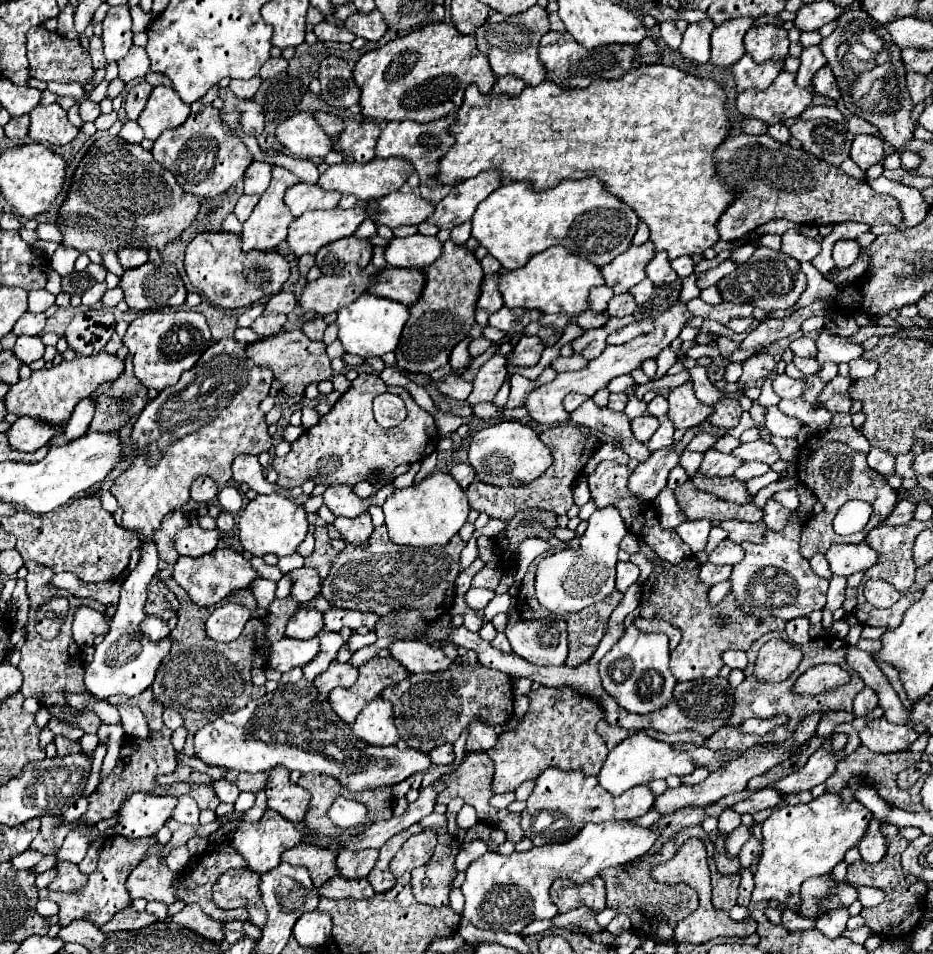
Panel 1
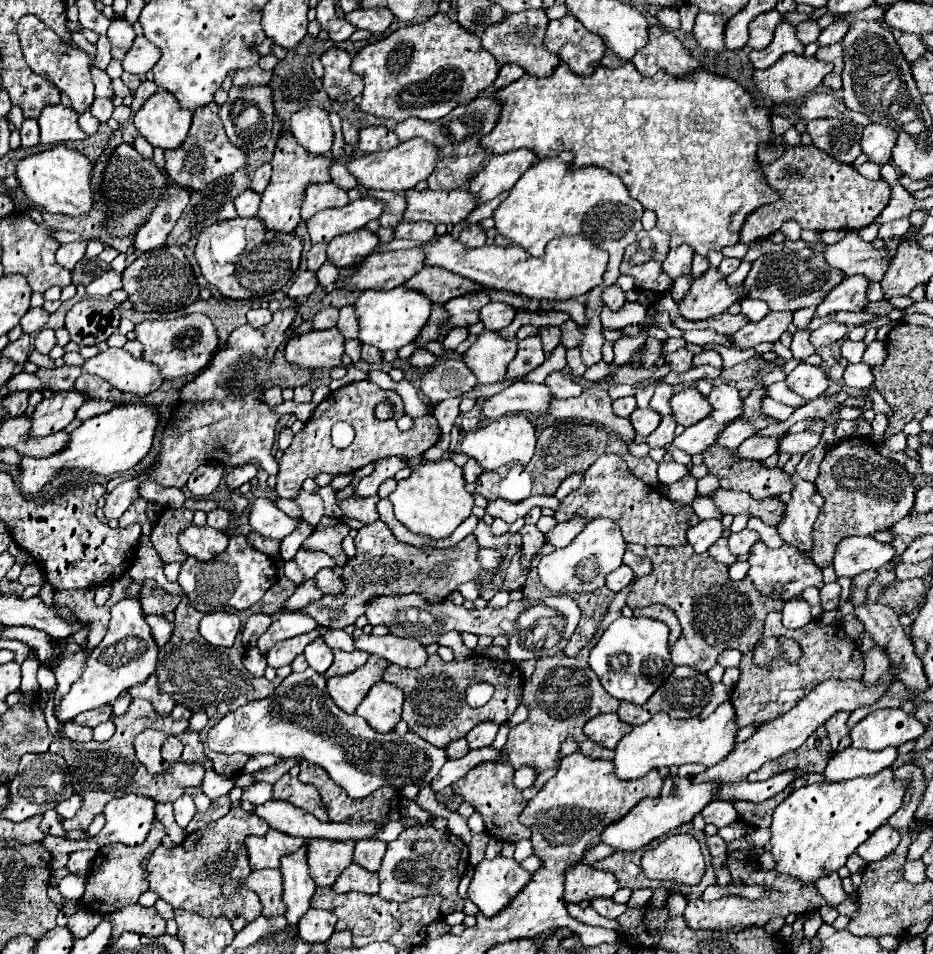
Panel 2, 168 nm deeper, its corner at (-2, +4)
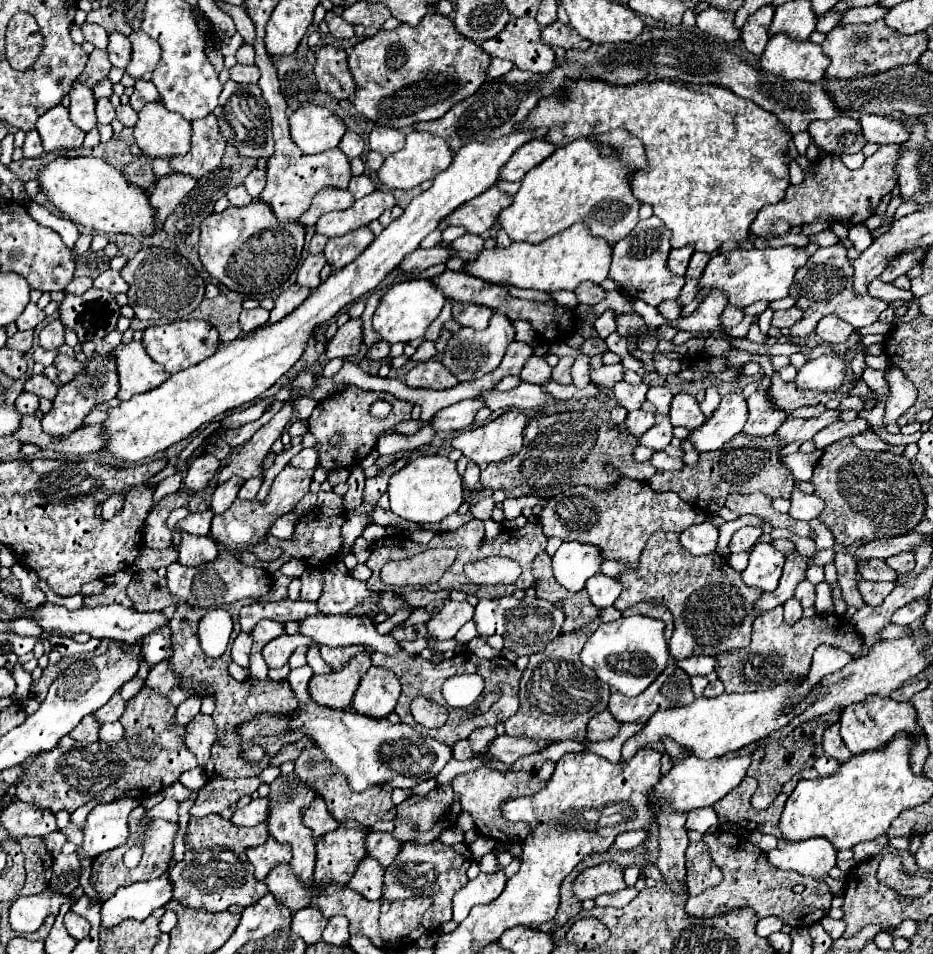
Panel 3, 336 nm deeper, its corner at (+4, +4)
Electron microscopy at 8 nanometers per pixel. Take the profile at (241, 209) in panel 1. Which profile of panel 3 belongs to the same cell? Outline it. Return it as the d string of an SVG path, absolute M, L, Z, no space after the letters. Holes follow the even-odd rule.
M236 186L236 188L232 188L232 190L228 192L228 200L230 200L230 204L232 204L232 206L242 208L242 206L248 206L254 198L246 192L246 188L244 188L244 186Z

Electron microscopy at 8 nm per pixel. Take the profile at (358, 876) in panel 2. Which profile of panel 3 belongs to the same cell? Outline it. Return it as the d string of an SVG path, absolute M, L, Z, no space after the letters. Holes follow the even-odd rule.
M364 858L352 874L348 888L362 894L366 900L378 900L382 896L382 868L374 858Z

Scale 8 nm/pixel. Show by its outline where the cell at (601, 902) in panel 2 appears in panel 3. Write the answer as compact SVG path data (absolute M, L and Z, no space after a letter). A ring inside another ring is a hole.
M624 888L624 890L618 890L618 892L614 892L614 894L602 894L602 896L598 896L594 902L596 902L596 906L622 908L622 906L626 906L628 902L632 902L634 896L638 896L638 890L636 890L636 888Z

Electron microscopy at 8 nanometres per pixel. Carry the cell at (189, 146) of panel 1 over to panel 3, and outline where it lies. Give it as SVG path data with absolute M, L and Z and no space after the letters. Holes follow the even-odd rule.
M208 114L192 122L192 148L186 156L174 156L170 168L178 174L188 174L192 178L202 178L220 166L226 150L226 140L218 132L218 122L214 114Z

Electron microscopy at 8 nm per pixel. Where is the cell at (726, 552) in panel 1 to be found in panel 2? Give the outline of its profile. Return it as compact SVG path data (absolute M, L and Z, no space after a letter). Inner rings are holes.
M742 530L742 532L738 532L738 534L730 534L730 538L728 538L728 544L730 544L730 552L734 554L734 556L740 556L740 554L746 554L750 548L752 548L752 544L758 540L758 536L756 536L756 532L754 530Z

